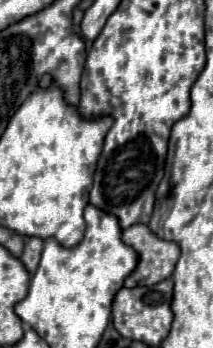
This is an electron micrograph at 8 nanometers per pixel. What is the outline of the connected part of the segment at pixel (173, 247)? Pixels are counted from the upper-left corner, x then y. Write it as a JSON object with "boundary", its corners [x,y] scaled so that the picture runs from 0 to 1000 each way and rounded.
{"boundary":[[[685,644],[610,649],[601,661],[582,661],[573,690],[657,736],[648,770],[592,799],[582,828],[714,822],[808,793],[817,764],[845,741],[845,713],[826,695],[742,684]]]}

